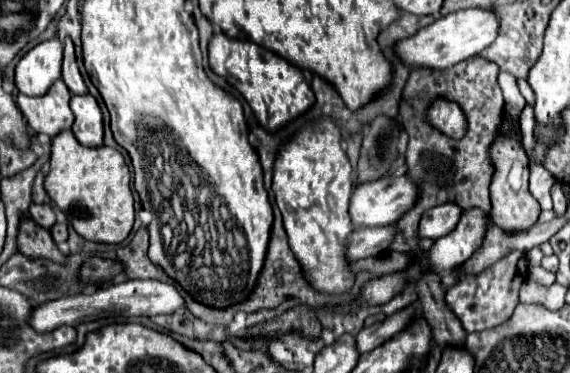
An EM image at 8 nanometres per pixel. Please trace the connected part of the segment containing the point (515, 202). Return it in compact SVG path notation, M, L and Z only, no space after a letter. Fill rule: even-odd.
M506 120L500 126L502 140L494 142L492 156L494 156L494 178L490 186L490 198L492 198L492 210L490 220L492 224L500 226L506 232L522 232L526 228L532 228L538 222L540 216L540 204L528 190L528 156L520 144L520 138L516 134L506 134Z

